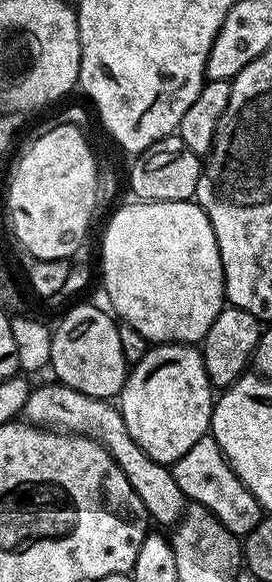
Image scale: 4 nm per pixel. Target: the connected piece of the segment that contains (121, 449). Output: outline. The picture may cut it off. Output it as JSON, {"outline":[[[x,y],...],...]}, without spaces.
{"outline":[[[51,384],[52,386],[36,386],[32,395],[26,400],[22,411],[23,421],[65,434],[83,434],[95,438],[110,452],[110,456],[122,468],[126,480],[130,480],[130,488],[138,492],[138,500],[146,508],[149,519],[160,526],[175,527],[185,514],[186,499],[182,488],[178,488],[178,480],[174,480],[171,469],[158,460],[150,460],[138,444],[134,444],[134,436],[126,432],[126,420],[122,420],[119,409],[111,401],[103,398],[91,398],[69,386]]]}

